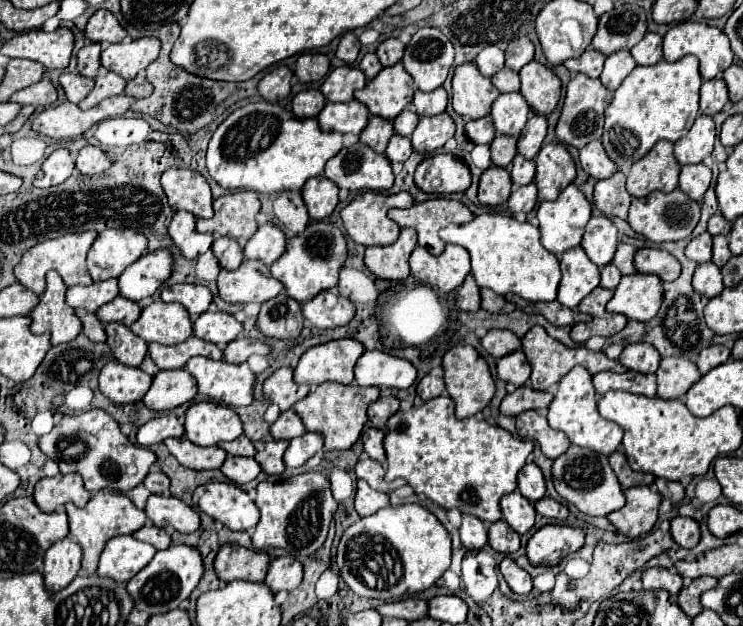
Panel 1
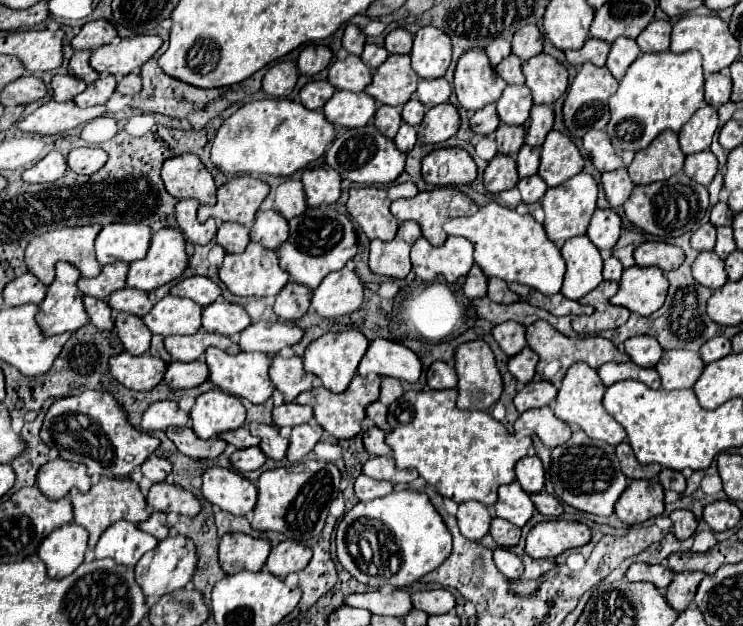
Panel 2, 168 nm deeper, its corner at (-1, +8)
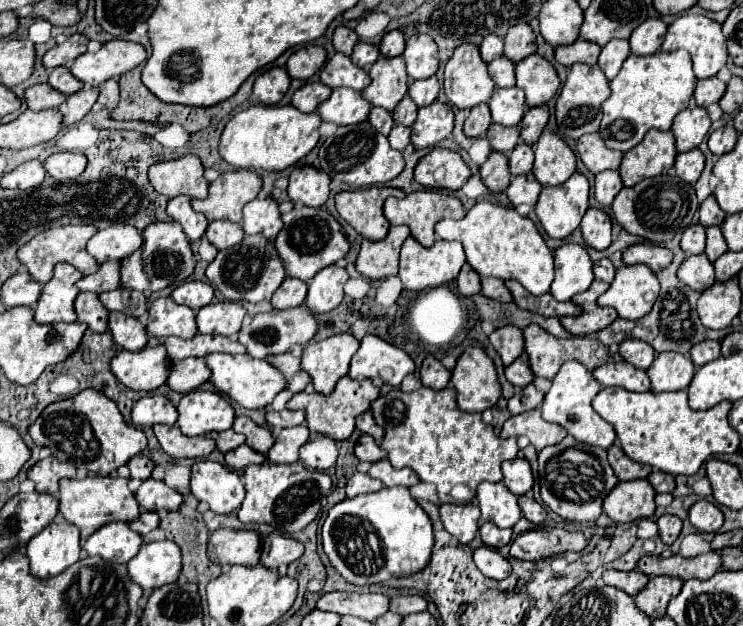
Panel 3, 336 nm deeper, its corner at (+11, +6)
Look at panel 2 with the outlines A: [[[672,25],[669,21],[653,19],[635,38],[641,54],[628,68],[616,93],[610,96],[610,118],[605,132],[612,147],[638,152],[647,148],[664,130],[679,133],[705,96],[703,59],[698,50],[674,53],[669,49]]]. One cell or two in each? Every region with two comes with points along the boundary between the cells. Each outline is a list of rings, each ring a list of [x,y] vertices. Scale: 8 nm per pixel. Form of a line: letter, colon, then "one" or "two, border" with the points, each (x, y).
A: two, border (669, 49), (655, 51), (641, 53)

